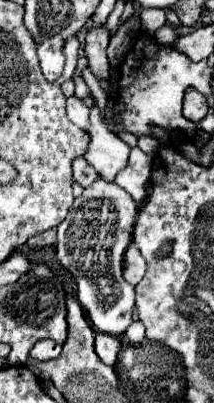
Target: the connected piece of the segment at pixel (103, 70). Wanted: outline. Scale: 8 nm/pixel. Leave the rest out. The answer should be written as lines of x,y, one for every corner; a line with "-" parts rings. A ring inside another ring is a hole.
91,26
85,36
85,54
89,58
89,68
97,78
111,78
109,60
107,60
107,46
109,46
111,32
105,26

